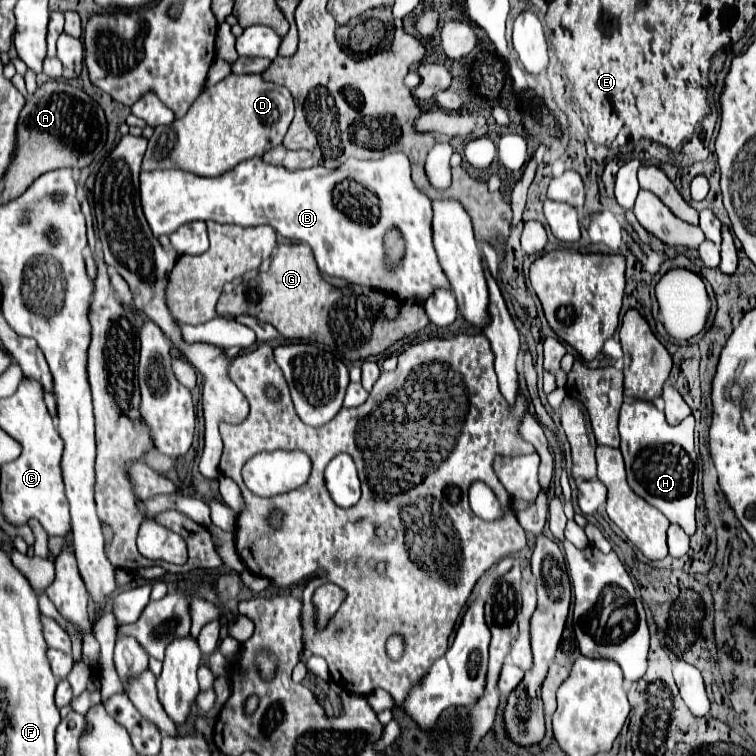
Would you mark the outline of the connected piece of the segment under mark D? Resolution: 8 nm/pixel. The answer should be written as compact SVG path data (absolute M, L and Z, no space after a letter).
M229 74L209 86L183 118L169 126L155 126L143 170L181 168L197 176L219 176L239 162L263 156L269 148L279 146L293 120L293 110L293 96L285 86L265 82L261 74Z

